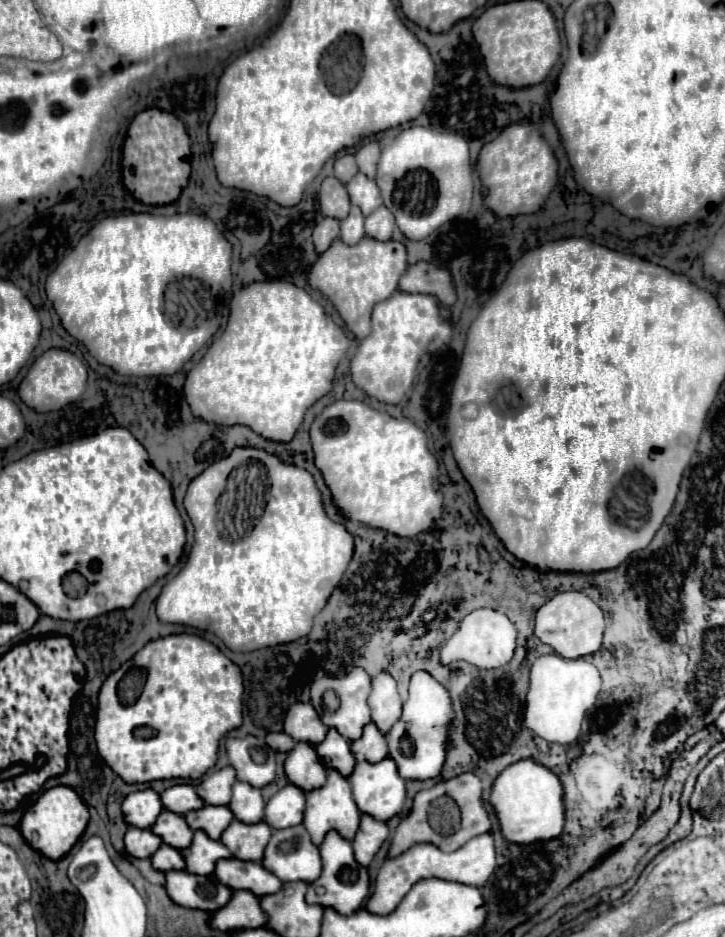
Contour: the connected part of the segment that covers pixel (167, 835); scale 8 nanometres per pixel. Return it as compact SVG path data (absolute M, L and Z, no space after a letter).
M170 810L160 812L152 832L158 834L166 844L170 844L172 848L178 848L178 850L188 848L192 842L192 836L194 836L194 830L186 824L186 820Z

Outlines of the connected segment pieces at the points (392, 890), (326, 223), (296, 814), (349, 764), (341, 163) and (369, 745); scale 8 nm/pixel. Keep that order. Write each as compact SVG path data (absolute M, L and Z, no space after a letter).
M488 832L482 836L470 838L462 848L458 848L454 852L442 852L438 846L426 844L426 842L414 844L410 850L406 850L398 858L386 858L386 862L382 864L382 868L378 872L374 894L366 902L366 910L380 914L380 916L390 914L400 904L400 900L406 896L406 892L422 878L454 880L454 882L462 882L462 884L480 888L490 878L494 868L496 868L496 850L494 850L494 838Z
M324 218L322 222L318 222L314 228L316 252L322 254L338 238L338 232L340 232L340 222L336 218Z
M286 784L266 804L264 820L272 828L288 828L300 824L302 818L304 818L304 792L294 784Z
M330 728L326 740L322 744L316 746L318 756L322 758L322 762L326 764L326 768L334 768L338 772L342 772L342 776L350 776L354 770L354 756L350 752L350 742L334 728Z
M344 154L336 160L334 164L334 176L338 176L338 180L342 180L344 184L354 178L358 174L358 166L356 166L356 160L352 154Z
M370 722L366 724L364 734L352 742L352 752L356 760L382 760L382 756L388 756L386 736L376 728L374 722Z

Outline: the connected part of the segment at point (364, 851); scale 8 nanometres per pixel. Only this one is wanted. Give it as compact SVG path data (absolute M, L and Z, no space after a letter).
M362 814L360 830L356 832L356 836L352 840L354 856L358 856L358 862L368 866L386 838L388 838L386 822L380 822L380 820L374 820L368 814Z

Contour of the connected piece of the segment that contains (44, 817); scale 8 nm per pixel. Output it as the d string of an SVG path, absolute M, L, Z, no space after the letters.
M54 786L46 790L38 802L22 816L20 832L34 850L40 850L50 860L60 860L82 836L88 820L90 814L80 796L70 786Z

